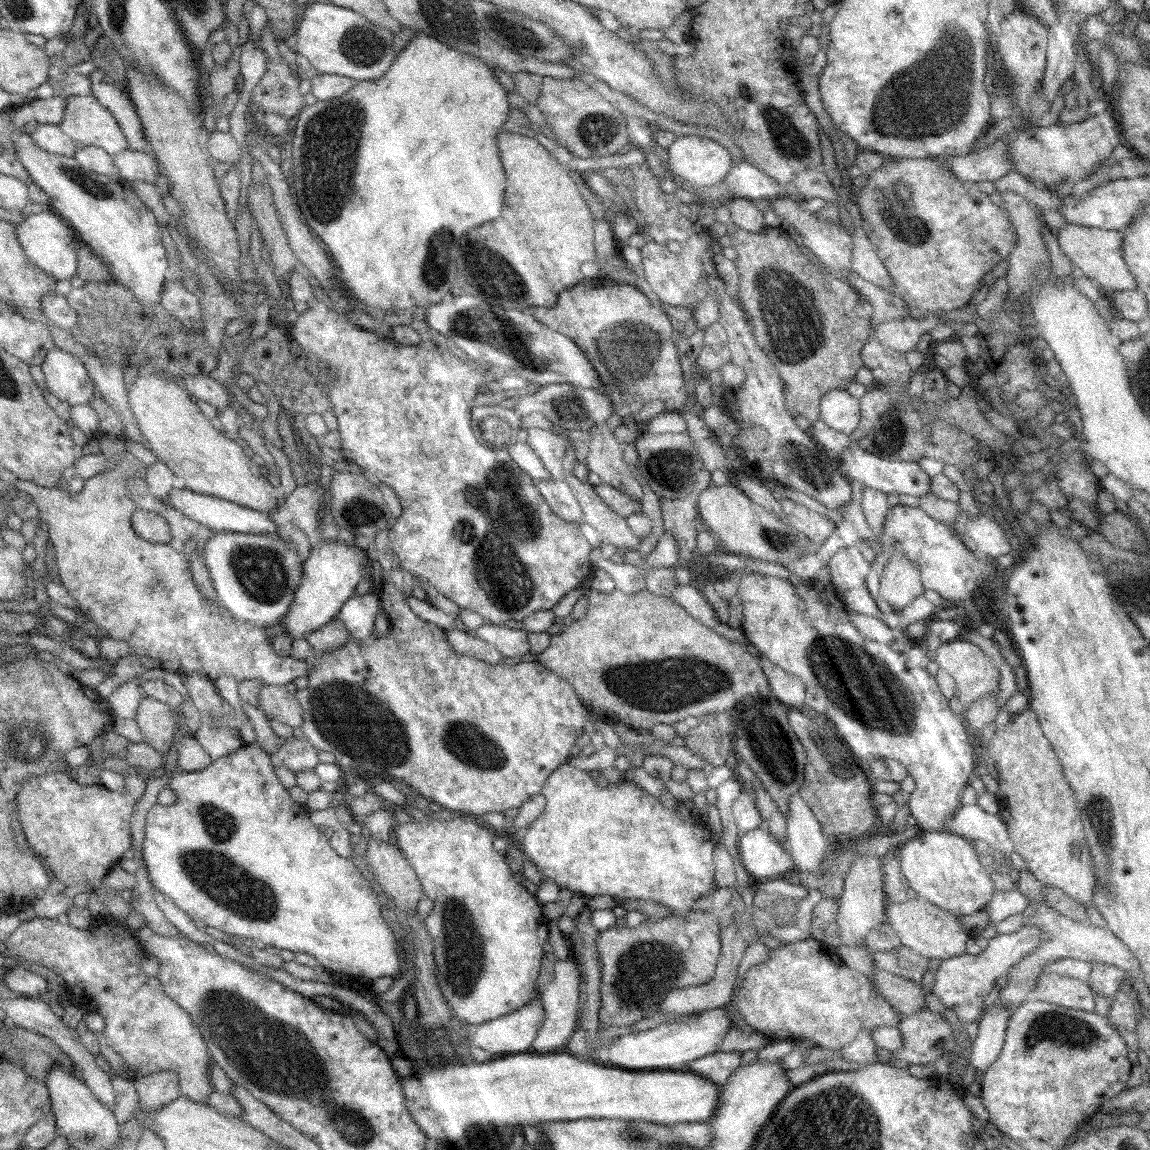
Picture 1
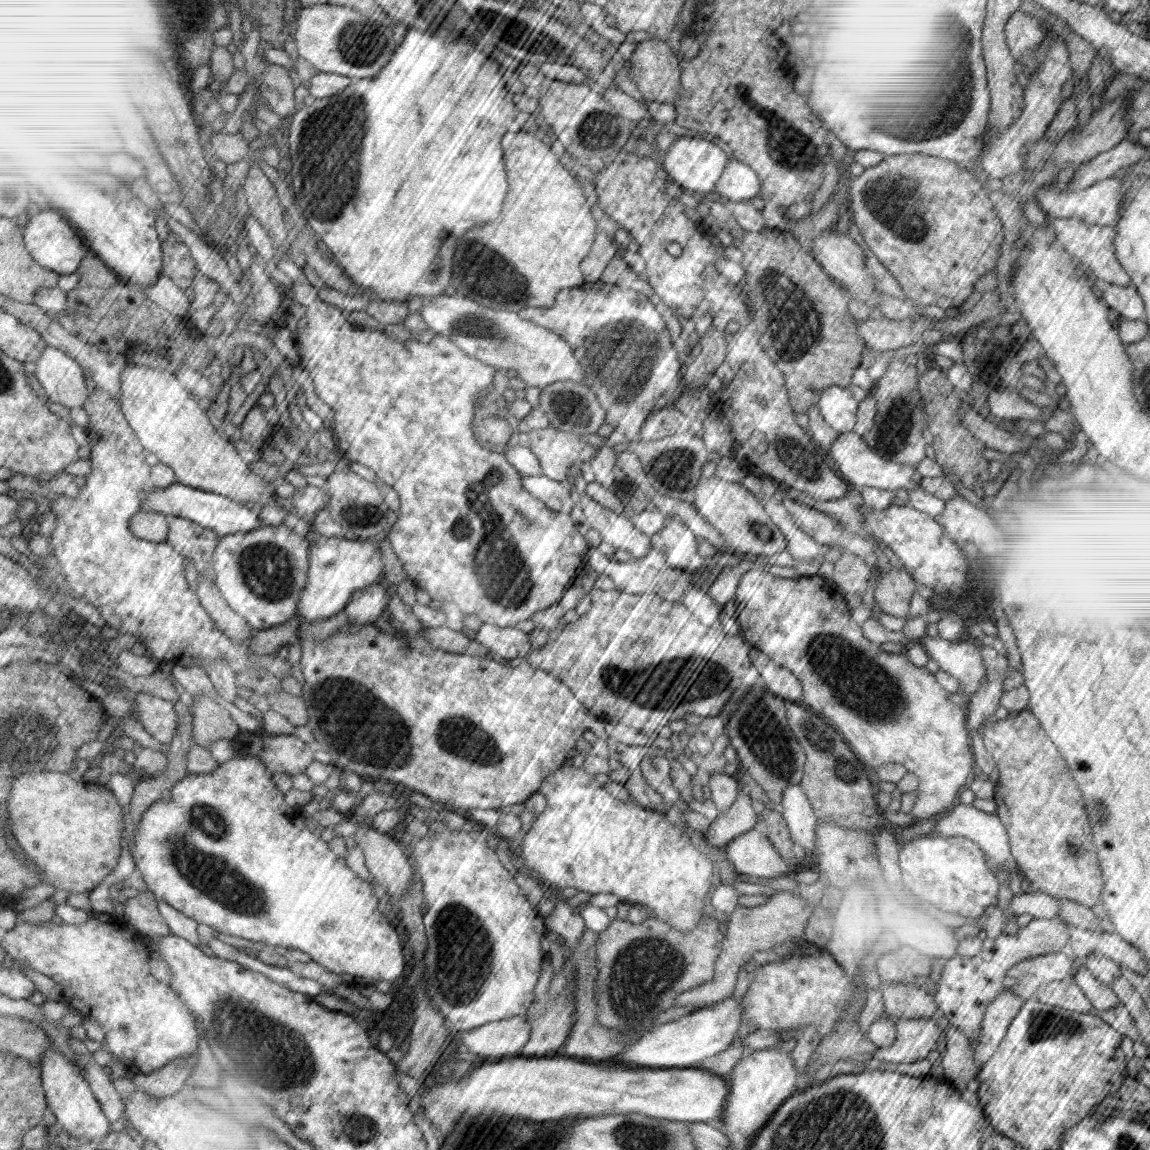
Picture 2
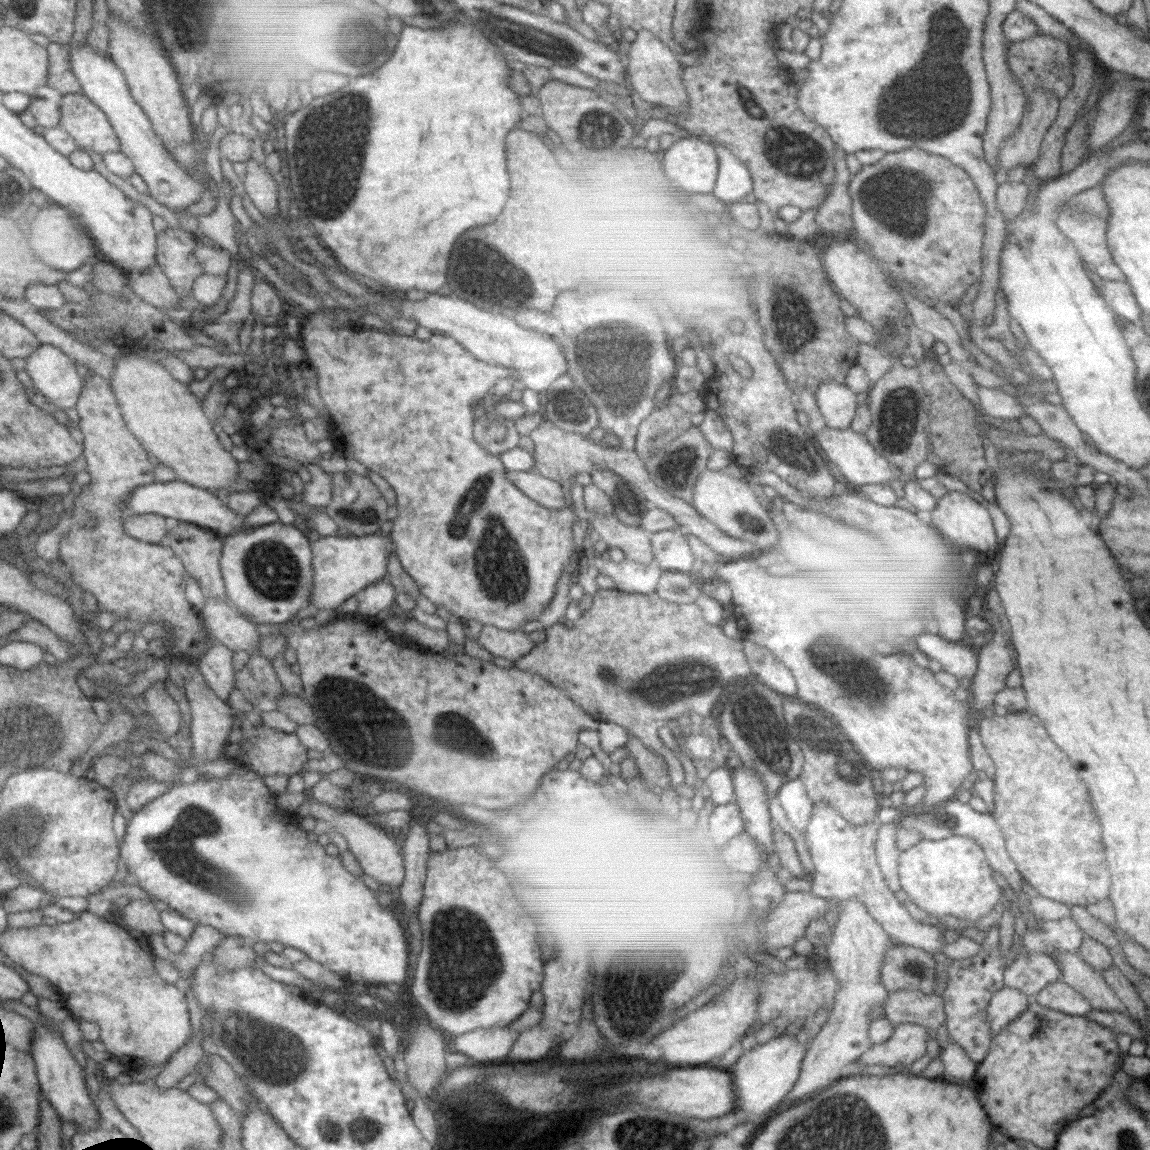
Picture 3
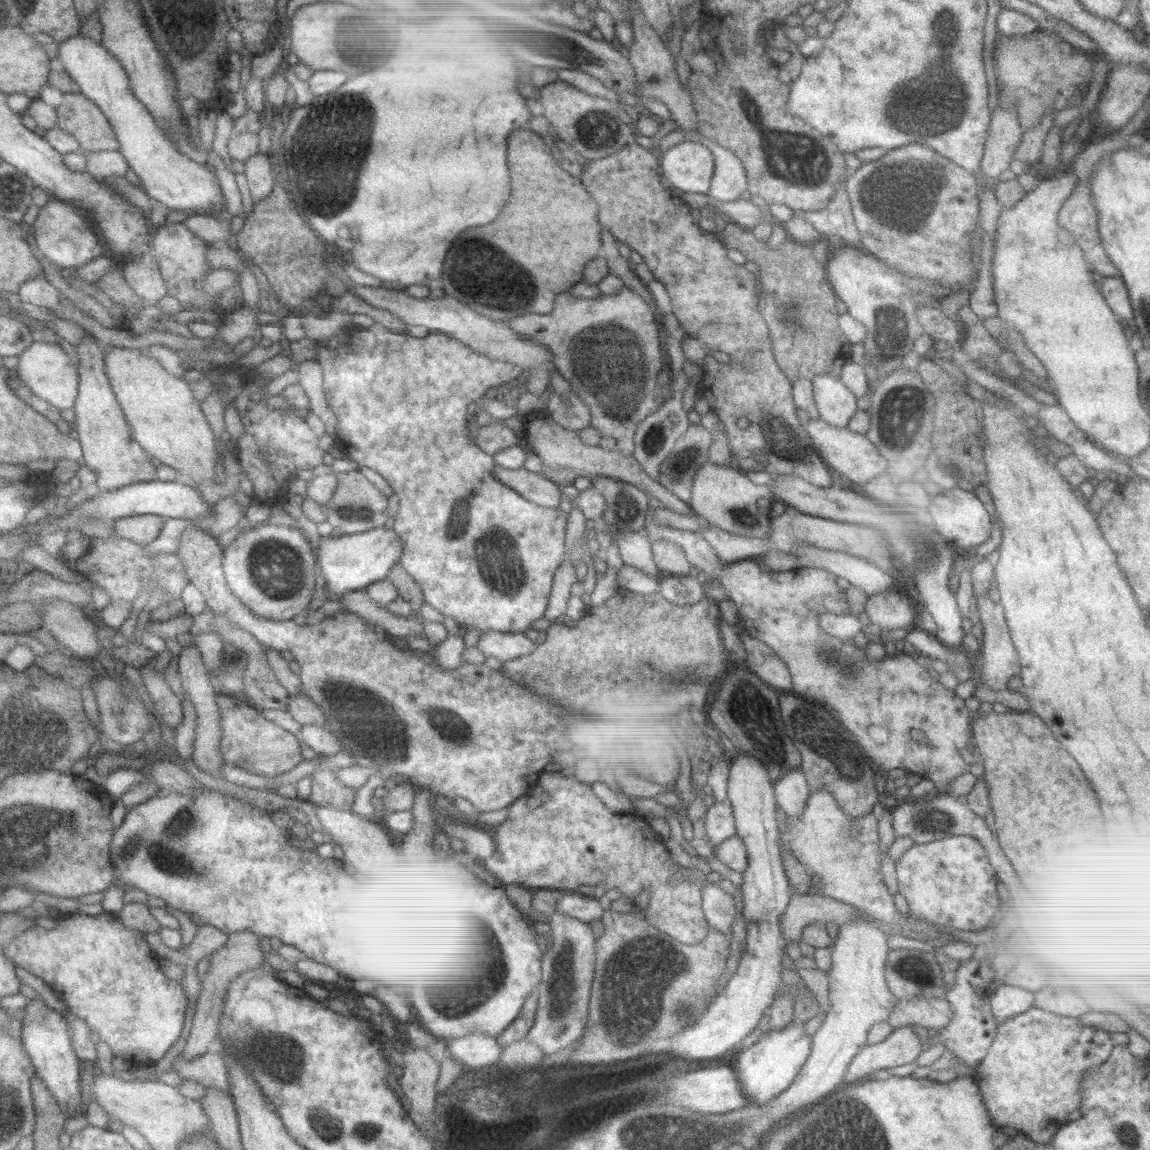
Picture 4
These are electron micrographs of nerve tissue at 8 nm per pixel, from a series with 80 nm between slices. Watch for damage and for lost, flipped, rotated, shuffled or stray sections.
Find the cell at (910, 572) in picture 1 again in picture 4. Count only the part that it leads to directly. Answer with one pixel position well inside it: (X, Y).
(890, 610)

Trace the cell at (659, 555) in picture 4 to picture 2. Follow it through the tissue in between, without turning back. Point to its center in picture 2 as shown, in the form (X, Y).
(675, 541)

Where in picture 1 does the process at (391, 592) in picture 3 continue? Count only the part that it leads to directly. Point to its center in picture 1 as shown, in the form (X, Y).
(358, 613)

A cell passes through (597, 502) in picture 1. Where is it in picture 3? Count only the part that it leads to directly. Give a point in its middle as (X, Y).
(635, 543)

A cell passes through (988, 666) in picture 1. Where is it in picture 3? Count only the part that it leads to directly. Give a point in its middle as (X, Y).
(959, 660)

